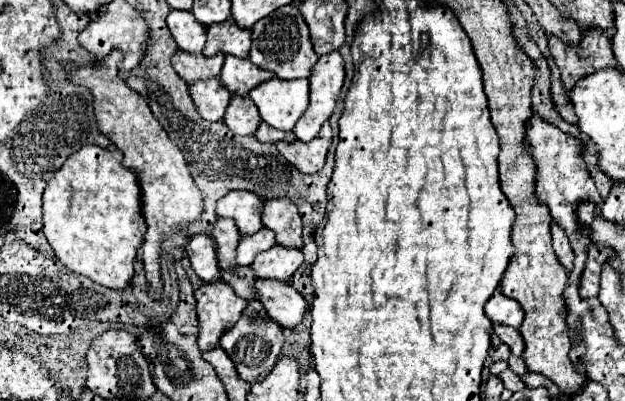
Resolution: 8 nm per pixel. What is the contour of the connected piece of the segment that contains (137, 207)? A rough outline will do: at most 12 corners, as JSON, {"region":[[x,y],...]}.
{"region":[[86,145],[43,192],[43,232],[73,272],[127,288],[141,188]]}

